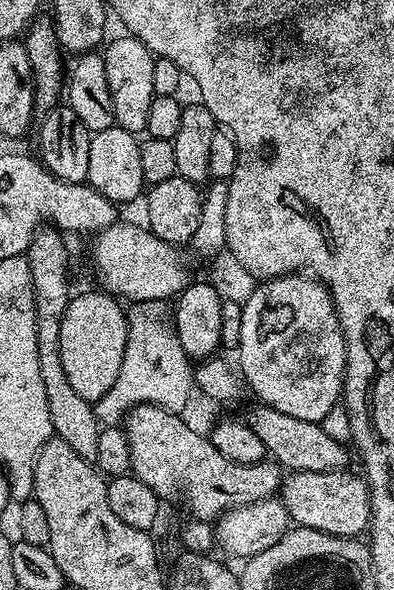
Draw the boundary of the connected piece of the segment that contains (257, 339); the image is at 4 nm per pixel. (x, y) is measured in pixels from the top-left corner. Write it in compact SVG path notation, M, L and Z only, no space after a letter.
M306 274L275 276L272 280L261 281L257 286L259 288L242 304L240 342L236 349L236 364L241 379L248 385L249 391L251 388L258 395L261 403L280 410L280 414L288 414L304 422L319 423L328 410L339 407L342 380L346 376L346 343L330 289L321 280Z

